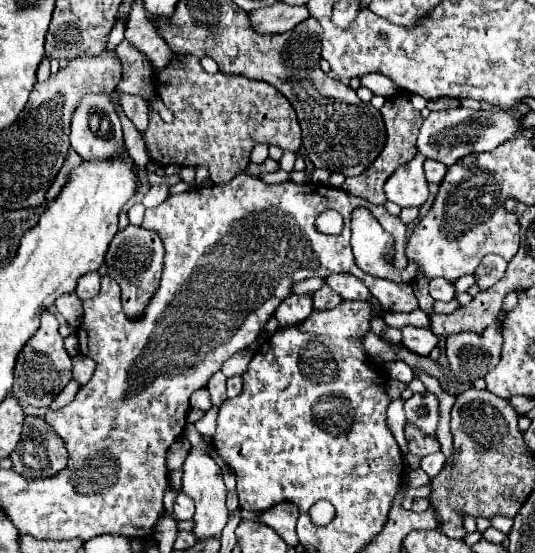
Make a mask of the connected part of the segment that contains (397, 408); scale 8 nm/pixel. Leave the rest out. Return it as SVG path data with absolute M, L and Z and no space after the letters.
M405 399L393 401L393 403L389 405L387 419L389 419L389 427L391 427L391 431L395 433L395 439L397 439L397 443L399 443L401 455L407 455L407 439L405 439L405 435L403 435L403 423L405 423L403 405L405 405Z

